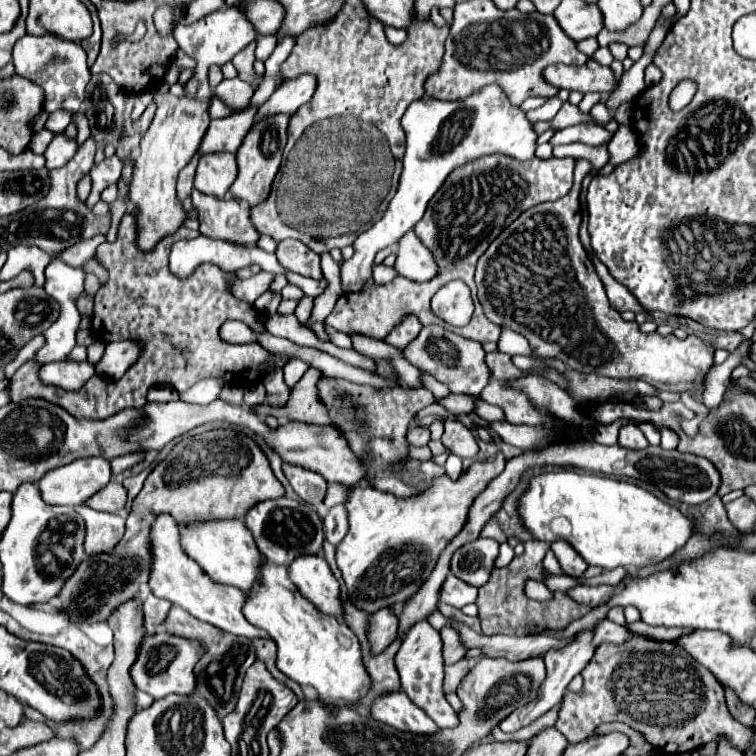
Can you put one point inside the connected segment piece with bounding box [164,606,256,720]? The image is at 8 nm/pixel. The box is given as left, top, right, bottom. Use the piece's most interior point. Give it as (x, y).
(220, 673)

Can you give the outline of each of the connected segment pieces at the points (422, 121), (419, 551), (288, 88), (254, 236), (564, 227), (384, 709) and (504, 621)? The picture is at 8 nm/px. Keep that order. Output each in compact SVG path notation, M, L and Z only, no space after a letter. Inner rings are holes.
M490 84L490 86L484 86L482 90L478 90L478 92L474 92L474 94L470 94L470 96L466 96L466 98L462 98L462 100L452 100L452 102L448 102L448 100L436 100L436 98L432 98L432 96L424 96L424 98L420 98L420 100L416 100L416 102L412 102L410 106L408 106L408 110L404 112L404 116L402 116L402 128L404 128L404 132L406 132L406 154L404 154L404 170L402 170L402 176L400 176L400 186L398 186L398 190L396 190L396 194L394 194L394 198L390 200L390 204L388 204L388 210L384 212L384 216L370 228L370 230L366 230L366 232L362 232L356 240L354 240L354 256L348 260L348 262L344 262L341 264L341 286L343 292L354 292L354 290L362 290L362 286L364 286L364 282L372 276L372 266L374 266L374 258L376 258L376 254L382 250L382 248L386 248L386 246L392 246L392 244L396 244L408 230L412 230L414 228L414 224L424 216L424 212L426 212L426 206L428 206L428 202L430 202L430 198L438 192L438 188L444 184L444 180L446 180L446 176L454 170L454 168L458 168L458 166L462 166L462 164L466 164L466 162L470 162L470 160L474 160L474 158L480 158L480 156L486 156L486 154L496 154L496 152L500 152L500 154L506 154L506 156L512 156L512 158L518 158L518 160L530 160L530 158L534 158L534 152L536 152L536 138L538 138L538 134L534 132L534 128L532 128L532 124L526 120L526 116L524 116L524 112L520 110L520 108L516 108L516 106L512 106L510 104L510 100L506 98L506 94L496 86L496 84Z
M496 454L488 462L472 464L468 474L456 482L448 476L438 478L438 482L418 498L398 500L376 488L354 488L346 504L350 530L336 546L336 562L348 588L350 604L364 612L374 612L382 606L406 602L428 578L450 538L466 524L468 508L474 498L504 470L504 464L504 456Z
M308 74L294 78L290 82L282 82L278 90L258 108L252 124L258 124L260 120L276 114L294 114L302 104L306 104L312 98L314 86L314 76Z
M192 190L192 204L198 212L200 234L240 246L256 246L260 232L250 220L250 210L240 208L236 200L226 202L220 198L208 198L206 194Z
M576 160L578 166L574 170L574 188L570 194L560 198L558 202L544 202L542 206L534 206L520 214L502 234L490 244L490 248L480 256L476 268L476 286L478 298L484 308L488 320L500 326L508 326L520 334L524 334L532 346L532 354L540 358L560 358L564 364L578 372L594 372L608 378L618 380L642 380L652 384L658 390L670 390L676 394L690 392L698 402L702 402L704 380L710 368L714 366L714 350L712 342L706 342L698 336L688 336L686 340L678 340L674 334L660 336L658 332L644 334L640 332L636 322L626 322L620 318L616 310L610 308L604 286L590 262L580 238L580 188L586 174L590 174L592 164L588 160Z
M402 690L378 696L370 706L370 714L378 722L384 722L402 732L432 734L438 728Z
M528 540L524 542L524 546L526 550L522 556L514 556L514 560L506 568L494 568L490 574L490 580L480 588L476 604L480 608L482 632L486 636L494 636L494 634L528 636L528 634L538 634L544 630L564 630L570 622L586 614L586 606L574 602L566 592L554 592L552 600L546 600L546 602L530 600L526 596L524 584L528 580L544 582L546 578L546 570L542 568L542 558L550 546L538 540Z

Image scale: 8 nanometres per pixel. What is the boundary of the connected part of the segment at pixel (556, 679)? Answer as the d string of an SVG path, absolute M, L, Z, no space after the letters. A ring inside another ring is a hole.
M582 630L582 632L578 632L578 638L576 638L570 646L566 646L566 648L562 648L562 650L550 650L550 654L544 656L546 682L542 684L542 688L540 688L540 692L538 692L538 698L536 698L534 702L526 704L526 706L514 710L504 722L500 722L500 730L504 730L504 732L516 732L516 730L528 726L530 722L534 722L536 718L540 718L544 712L548 712L548 710L550 710L552 706L556 706L558 702L562 702L562 694L566 692L568 682L570 682L576 674L580 674L580 672L586 668L586 662L590 662L592 656L594 656L594 648L592 648L592 644L590 644L590 634L592 634L592 630Z

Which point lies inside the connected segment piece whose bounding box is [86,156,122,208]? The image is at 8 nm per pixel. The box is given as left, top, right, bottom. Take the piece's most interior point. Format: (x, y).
(108, 171)

